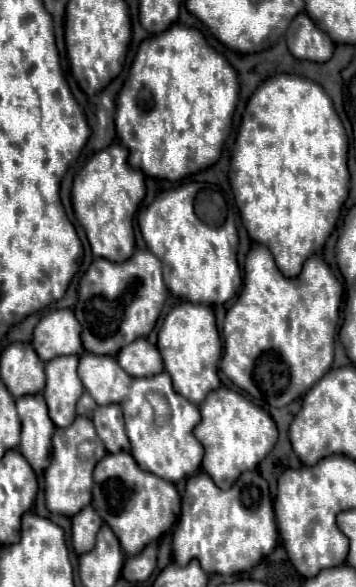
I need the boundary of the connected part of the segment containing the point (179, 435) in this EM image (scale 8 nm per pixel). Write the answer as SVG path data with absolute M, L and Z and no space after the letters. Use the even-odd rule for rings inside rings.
M166 371L154 375L154 377L142 377L142 379L134 379L128 397L120 403L122 411L124 411L124 421L126 421L126 433L130 439L130 452L134 455L136 463L144 469L150 471L166 481L180 481L184 477L194 475L200 469L202 463L202 443L198 443L198 439L194 439L194 427L200 423L200 411L198 405L190 403L188 399L184 399L182 395L178 395L172 387L172 379ZM146 391L162 391L162 395L166 395L170 409L172 409L172 417L166 425L158 425L154 421L154 411L152 405L146 399Z

